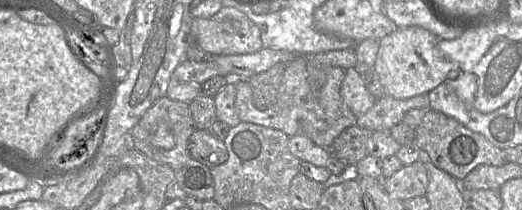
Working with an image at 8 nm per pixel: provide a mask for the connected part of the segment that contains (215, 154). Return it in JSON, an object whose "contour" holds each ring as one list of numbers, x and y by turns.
{"contour":[[196,129,189,140,189,152,193,159,212,169,228,159,223,140,214,136,210,130]]}

